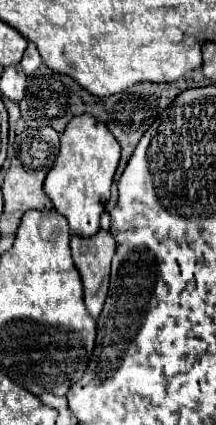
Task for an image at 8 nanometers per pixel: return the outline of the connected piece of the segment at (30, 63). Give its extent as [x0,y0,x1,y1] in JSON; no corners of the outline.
[21,44,41,76]

